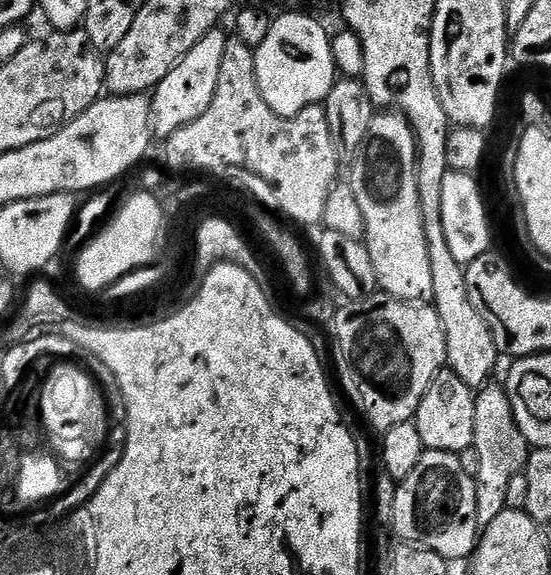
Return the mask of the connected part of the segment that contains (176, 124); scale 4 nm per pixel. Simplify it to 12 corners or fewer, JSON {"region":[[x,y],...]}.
{"region":[[206,34],[151,93],[167,138],[206,114],[229,37]]}

